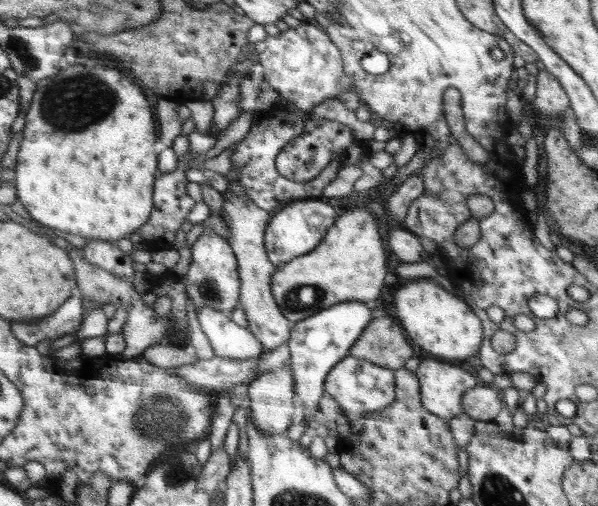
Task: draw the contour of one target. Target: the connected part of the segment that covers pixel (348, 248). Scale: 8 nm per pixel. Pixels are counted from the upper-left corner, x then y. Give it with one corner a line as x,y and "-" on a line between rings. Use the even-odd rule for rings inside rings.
352,209
344,211
335,226
327,232
326,238
310,254
292,259
286,266
276,270
272,281
272,292
283,314
291,323
310,318
323,309
342,302
364,301
376,299
382,291
384,277
386,277
386,249
384,241
380,239
380,223
374,219
366,209

